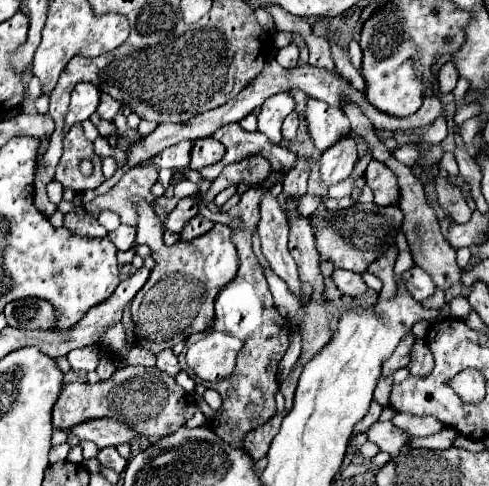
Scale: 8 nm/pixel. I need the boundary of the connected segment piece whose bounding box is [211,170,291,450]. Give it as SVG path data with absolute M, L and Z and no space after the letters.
M271 170L269 178L265 178L261 184L251 184L247 188L247 192L241 196L241 202L229 210L231 216L239 216L243 220L243 230L233 228L233 242L237 246L241 266L239 266L237 278L233 282L229 282L229 286L225 286L225 290L221 290L221 294L217 296L213 330L231 332L239 340L243 340L243 348L237 354L239 362L235 362L233 374L211 386L223 396L223 406L221 406L221 410L217 410L211 428L229 446L241 448L241 450L245 450L243 448L245 434L251 432L253 428L261 426L263 422L267 422L275 414L277 364L283 358L285 350L289 348L291 326L277 312L273 298L271 298L271 292L269 292L269 286L267 286L267 280L265 280L265 274L263 274L263 268L259 266L259 262L251 250L251 236L253 236L253 228L259 222L259 204L261 204L263 192L269 190L273 184L281 182L283 178L285 178L283 172Z

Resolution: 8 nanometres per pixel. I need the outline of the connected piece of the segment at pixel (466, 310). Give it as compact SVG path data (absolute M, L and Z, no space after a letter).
M463 296L452 299L449 308L451 317L457 319L465 319L472 310L468 299Z

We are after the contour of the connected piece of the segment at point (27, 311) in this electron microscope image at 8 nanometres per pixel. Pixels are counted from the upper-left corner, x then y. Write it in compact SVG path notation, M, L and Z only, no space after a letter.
M23 298L17 302L9 302L3 310L7 324L13 328L27 328L27 330L49 330L55 322L55 310L45 300Z

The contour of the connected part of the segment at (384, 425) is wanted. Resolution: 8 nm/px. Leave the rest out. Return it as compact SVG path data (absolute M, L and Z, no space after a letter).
M375 422L369 428L367 438L371 442L375 442L383 452L389 452L391 456L397 456L401 452L401 448L405 448L411 440L411 436L403 430L399 430L393 422Z

